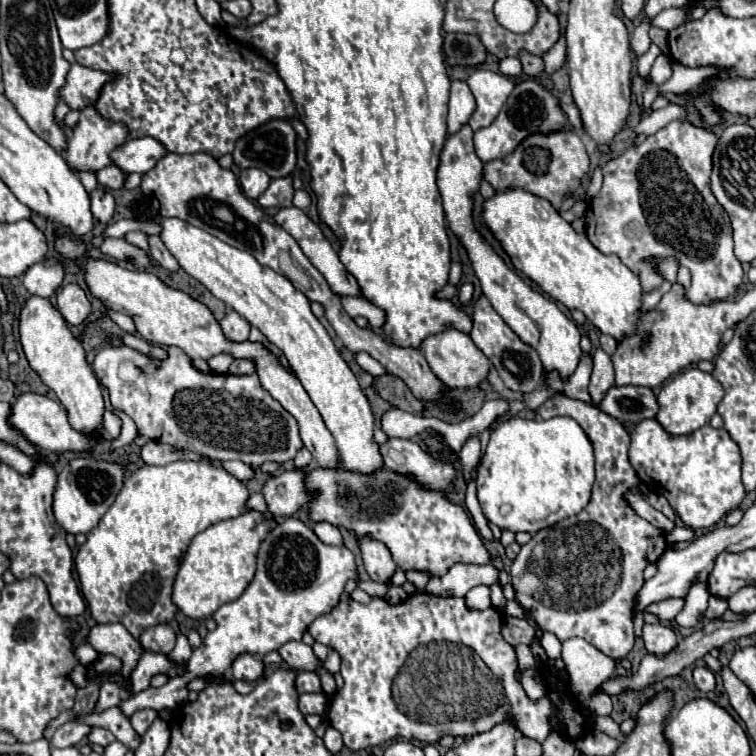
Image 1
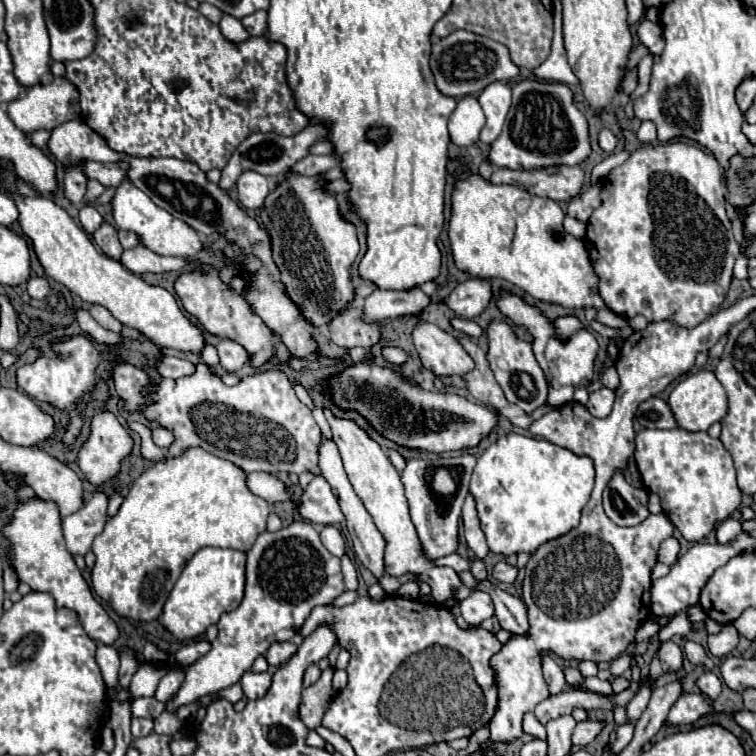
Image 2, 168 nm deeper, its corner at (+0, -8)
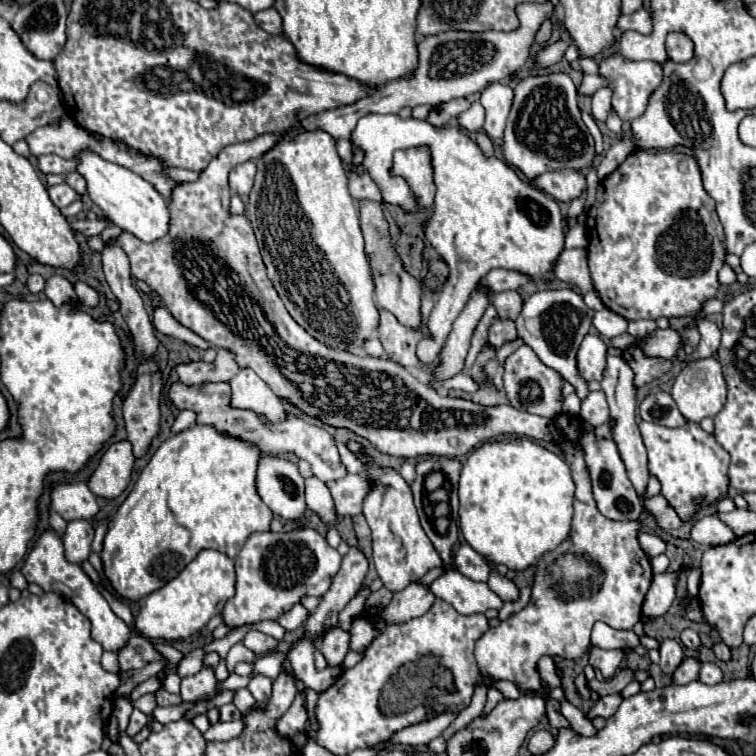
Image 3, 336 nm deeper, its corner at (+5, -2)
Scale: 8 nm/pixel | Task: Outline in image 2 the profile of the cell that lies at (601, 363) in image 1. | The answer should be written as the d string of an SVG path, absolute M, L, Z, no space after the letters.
M601 387L599 391L589 395L589 401L587 401L585 407L589 409L589 413L593 417L601 417L603 419L603 417L607 417L611 413L613 401L615 401L615 393L611 389L607 389L607 387Z

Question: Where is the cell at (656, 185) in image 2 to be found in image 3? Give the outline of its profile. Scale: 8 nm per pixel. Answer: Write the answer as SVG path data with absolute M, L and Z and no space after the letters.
M640 149L632 155L628 155L626 161L610 177L606 177L600 185L602 185L602 191L596 191L596 203L588 211L586 235L588 235L588 267L592 273L594 289L598 291L602 303L628 321L630 319L658 319L658 317L668 317L668 319L672 319L672 317L678 317L678 319L698 317L704 303L712 297L716 297L716 293L720 289L718 271L722 269L724 259L726 259L724 229L722 229L722 223L720 223L718 213L716 213L716 203L706 193L706 189L702 185L698 161L692 155L680 153L680 151L646 151L646 149Z

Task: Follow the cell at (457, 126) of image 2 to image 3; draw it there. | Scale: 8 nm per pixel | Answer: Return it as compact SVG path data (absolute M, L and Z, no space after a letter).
M474 101L470 105L470 109L462 111L458 117L456 117L458 125L468 131L468 133L474 133L474 131L480 131L482 129L482 123L484 123L484 111L482 111L482 105L478 101Z

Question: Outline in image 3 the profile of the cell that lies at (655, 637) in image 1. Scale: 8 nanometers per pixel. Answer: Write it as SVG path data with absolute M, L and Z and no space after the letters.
M664 639L660 643L660 669L664 673L674 673L676 667L682 663L682 659L684 659L684 651L680 643L676 643L674 639Z

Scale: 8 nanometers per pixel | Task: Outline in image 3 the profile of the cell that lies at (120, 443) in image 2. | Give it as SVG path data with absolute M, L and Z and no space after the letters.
M128 439L112 443L102 453L100 463L94 469L94 473L90 475L86 485L90 487L90 491L94 495L100 495L104 499L118 497L130 481L134 459L136 457L132 453L132 443Z

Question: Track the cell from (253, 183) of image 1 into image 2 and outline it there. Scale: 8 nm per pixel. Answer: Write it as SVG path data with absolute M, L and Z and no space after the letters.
M245 171L239 181L239 203L247 209L261 209L267 193L269 193L269 179L255 171Z

